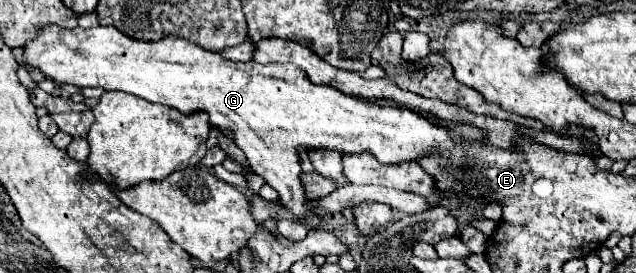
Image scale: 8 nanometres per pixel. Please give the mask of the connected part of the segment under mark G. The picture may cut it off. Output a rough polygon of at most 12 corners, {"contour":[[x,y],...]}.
{"contour":[[46,26],[56,84],[196,110],[318,228],[296,148],[416,162],[454,134],[406,108],[184,38]]}

